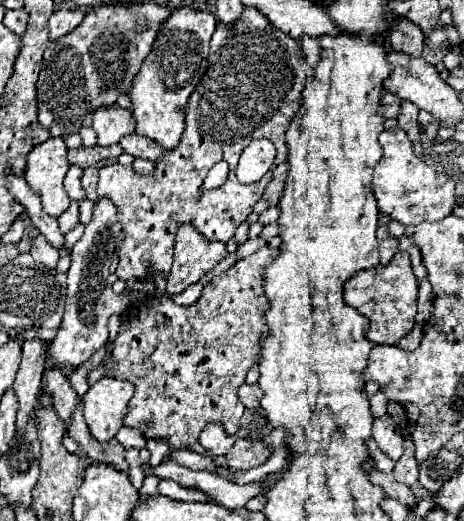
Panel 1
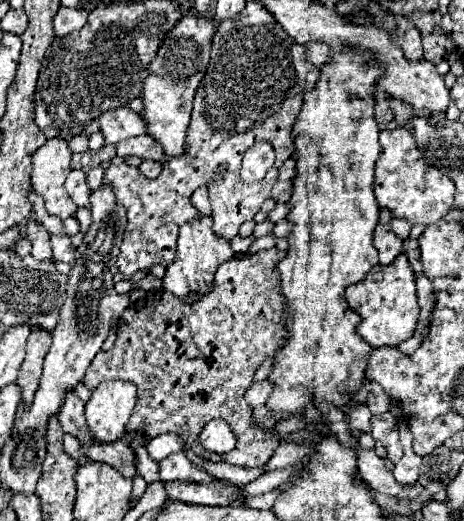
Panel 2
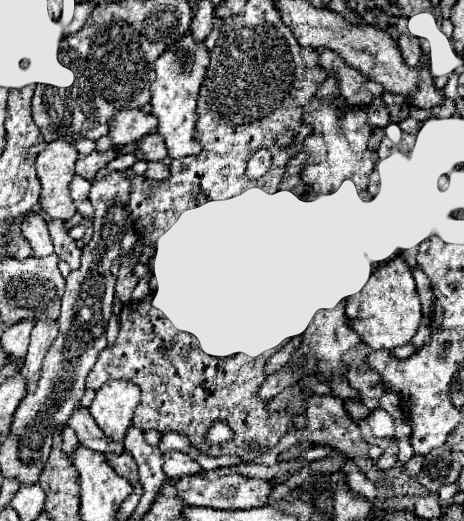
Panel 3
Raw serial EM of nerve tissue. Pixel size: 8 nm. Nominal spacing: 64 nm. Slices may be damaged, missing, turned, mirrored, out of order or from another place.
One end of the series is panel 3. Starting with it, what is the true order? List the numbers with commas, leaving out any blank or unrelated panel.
3, 2, 1

